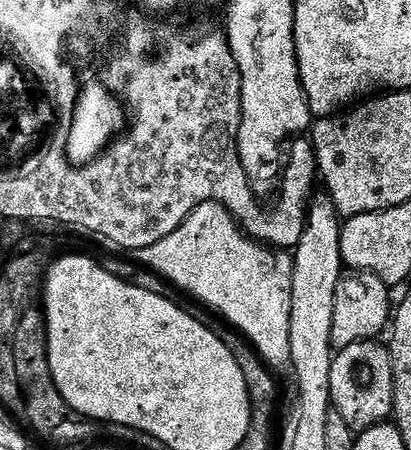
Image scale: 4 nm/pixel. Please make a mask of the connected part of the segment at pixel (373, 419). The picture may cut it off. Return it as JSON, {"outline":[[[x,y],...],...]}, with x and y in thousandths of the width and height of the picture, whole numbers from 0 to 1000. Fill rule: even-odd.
{"outline":[[[883,753],[825,773],[810,787],[803,820],[803,873],[815,913],[832,918],[861,962],[937,938],[959,913],[959,820],[954,782],[915,753]]]}

